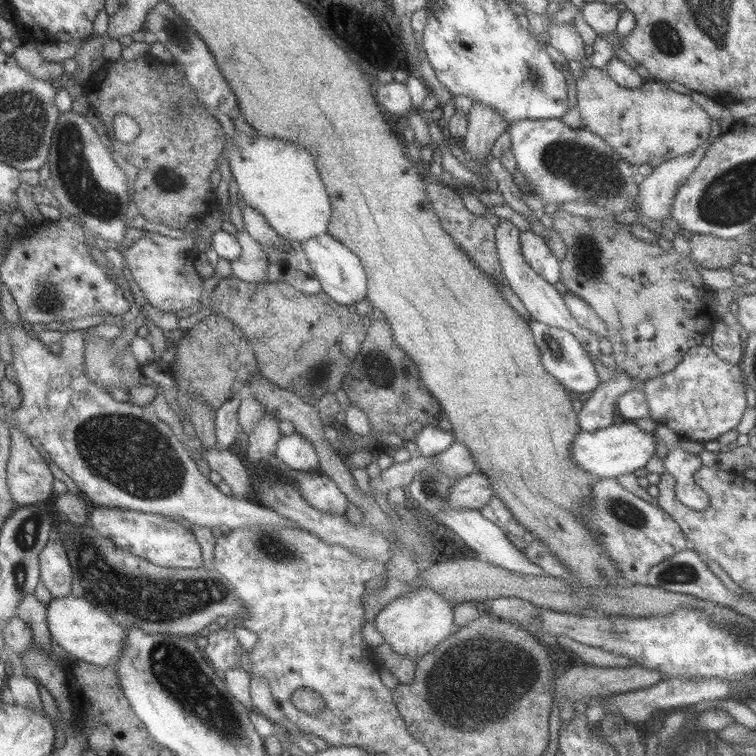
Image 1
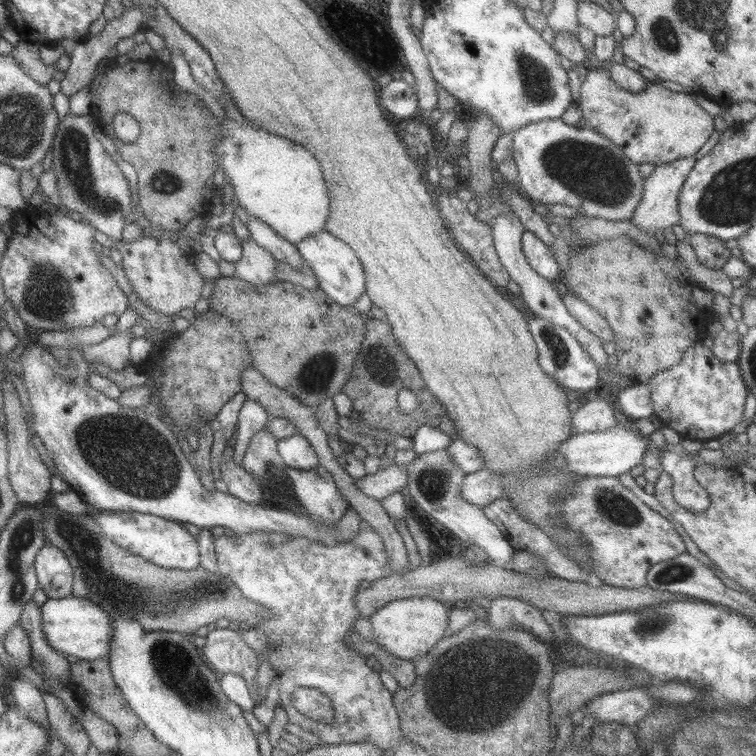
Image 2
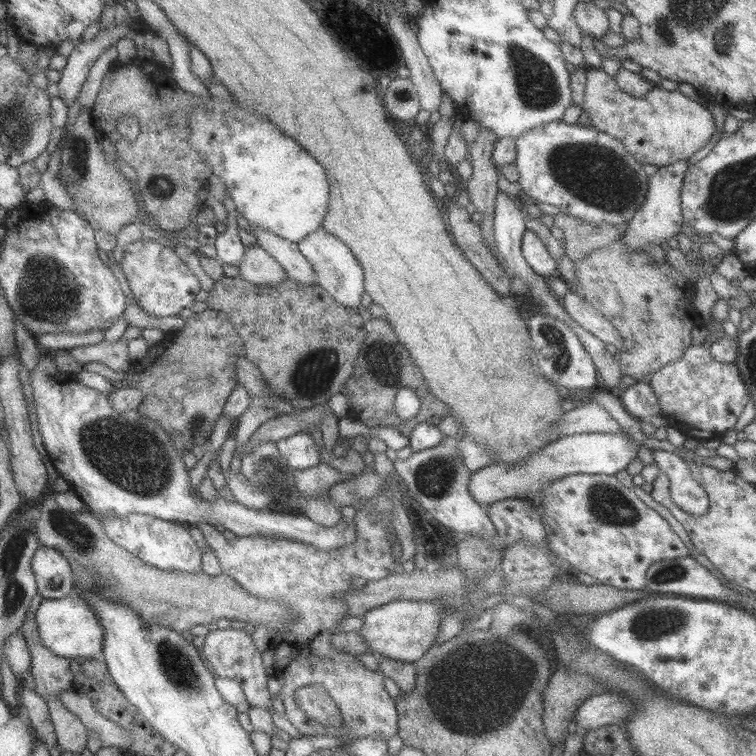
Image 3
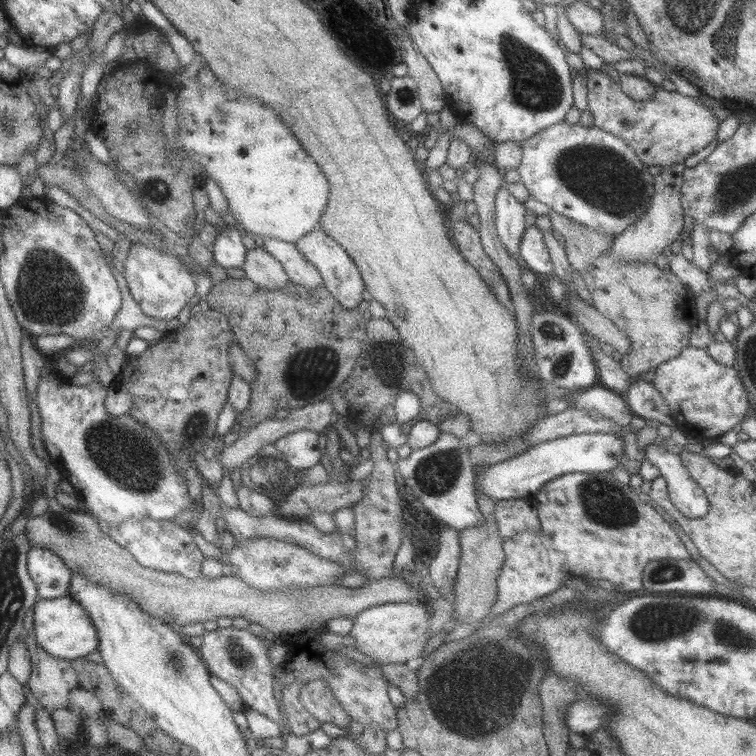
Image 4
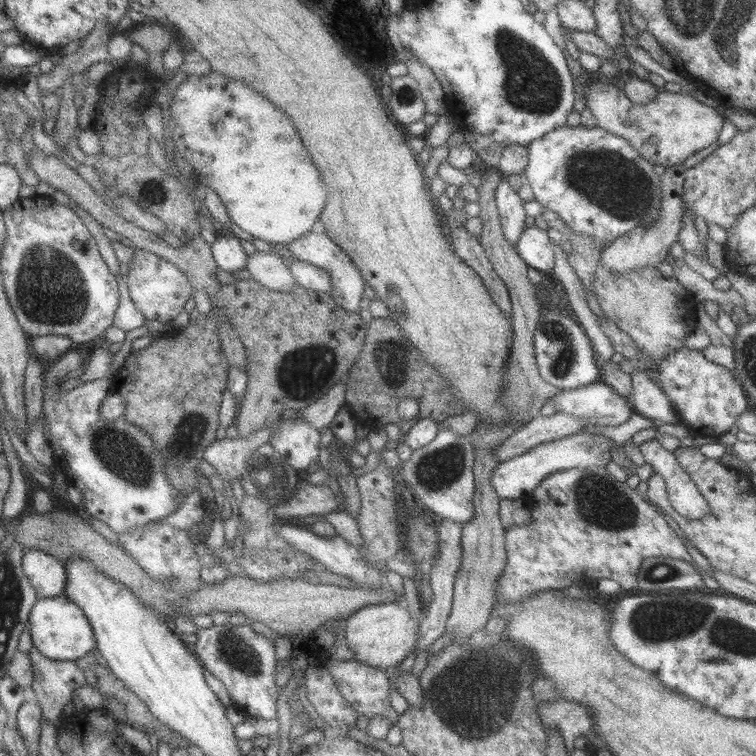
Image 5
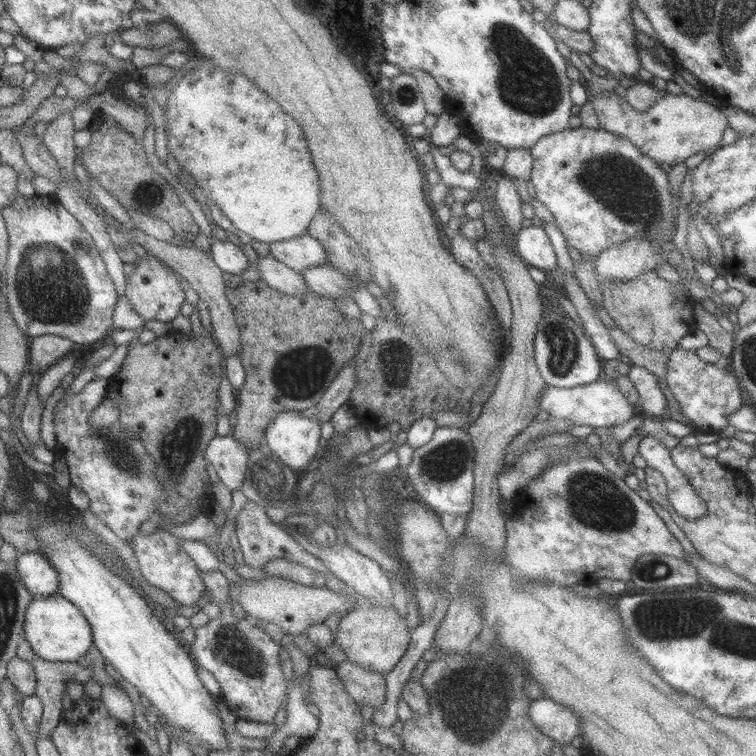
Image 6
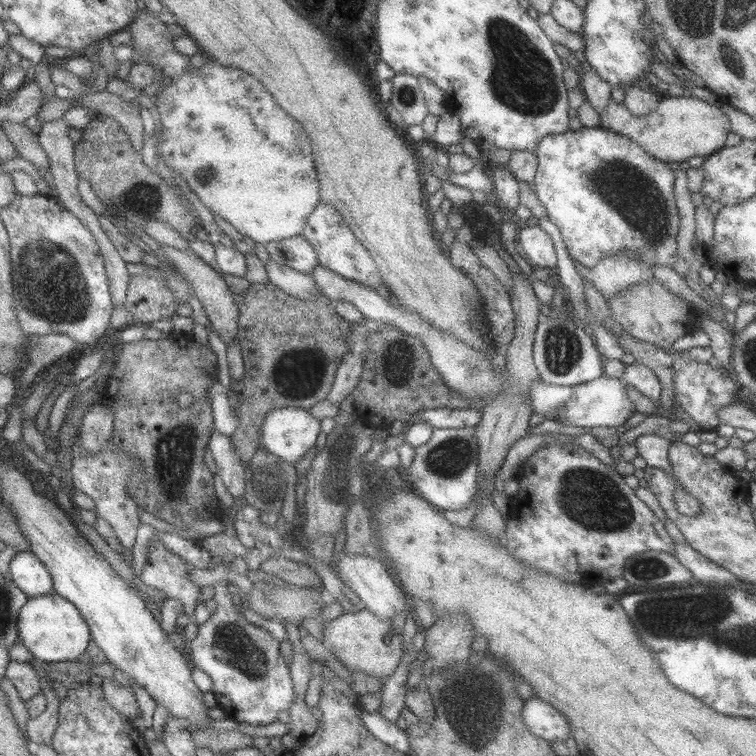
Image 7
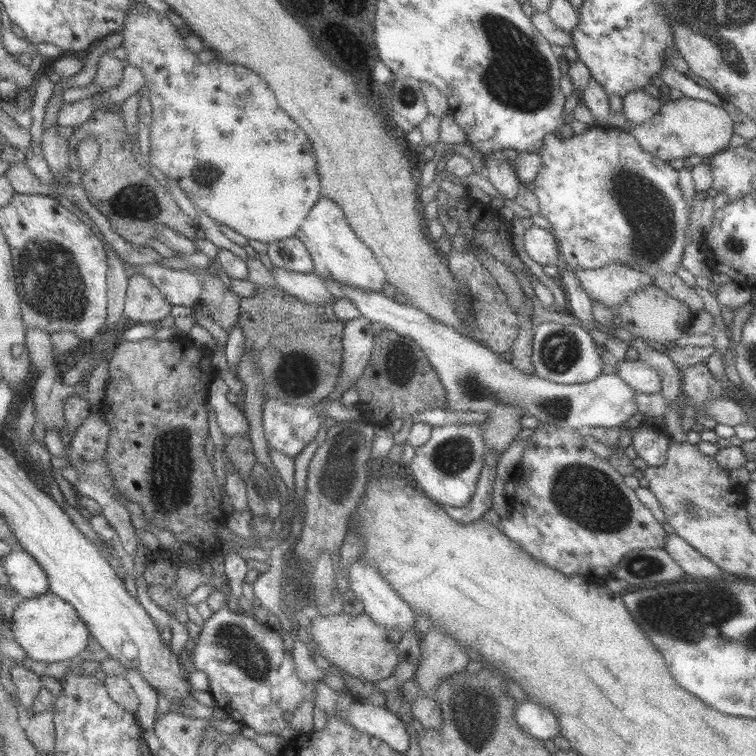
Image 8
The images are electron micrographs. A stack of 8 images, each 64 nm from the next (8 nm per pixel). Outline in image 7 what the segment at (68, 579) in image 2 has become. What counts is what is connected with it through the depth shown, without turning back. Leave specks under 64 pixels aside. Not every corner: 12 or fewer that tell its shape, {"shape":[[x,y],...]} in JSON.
{"shape":[[31,551],[8,564],[11,581],[27,598],[53,593],[45,565]]}

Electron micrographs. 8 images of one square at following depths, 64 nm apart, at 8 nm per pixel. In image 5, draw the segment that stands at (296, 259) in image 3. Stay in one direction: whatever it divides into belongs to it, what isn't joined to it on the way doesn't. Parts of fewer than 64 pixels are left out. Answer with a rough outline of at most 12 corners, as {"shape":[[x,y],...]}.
{"shape":[[282,243],[277,253],[297,285],[332,294],[331,275],[296,260]]}

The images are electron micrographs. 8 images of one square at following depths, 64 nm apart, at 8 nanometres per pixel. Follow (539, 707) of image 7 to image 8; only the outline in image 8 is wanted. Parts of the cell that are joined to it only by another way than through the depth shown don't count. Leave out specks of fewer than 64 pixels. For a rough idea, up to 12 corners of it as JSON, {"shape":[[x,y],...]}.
{"shape":[[518,704],[523,732],[545,741],[560,736],[557,718],[539,704]]}

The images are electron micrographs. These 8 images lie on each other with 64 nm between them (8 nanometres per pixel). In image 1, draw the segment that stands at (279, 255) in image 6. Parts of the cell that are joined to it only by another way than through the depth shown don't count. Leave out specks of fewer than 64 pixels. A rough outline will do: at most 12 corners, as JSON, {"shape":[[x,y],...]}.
{"shape":[[329,234],[299,242],[321,290],[340,305],[366,296],[366,276]]}

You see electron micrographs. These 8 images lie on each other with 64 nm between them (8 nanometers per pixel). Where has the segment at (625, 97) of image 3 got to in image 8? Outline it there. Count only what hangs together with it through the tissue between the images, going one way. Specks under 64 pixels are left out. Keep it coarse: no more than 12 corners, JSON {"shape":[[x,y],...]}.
{"shape":[[687,97],[662,98],[639,124],[622,110],[604,126],[631,134],[665,161],[708,159],[734,133],[723,108]]}

